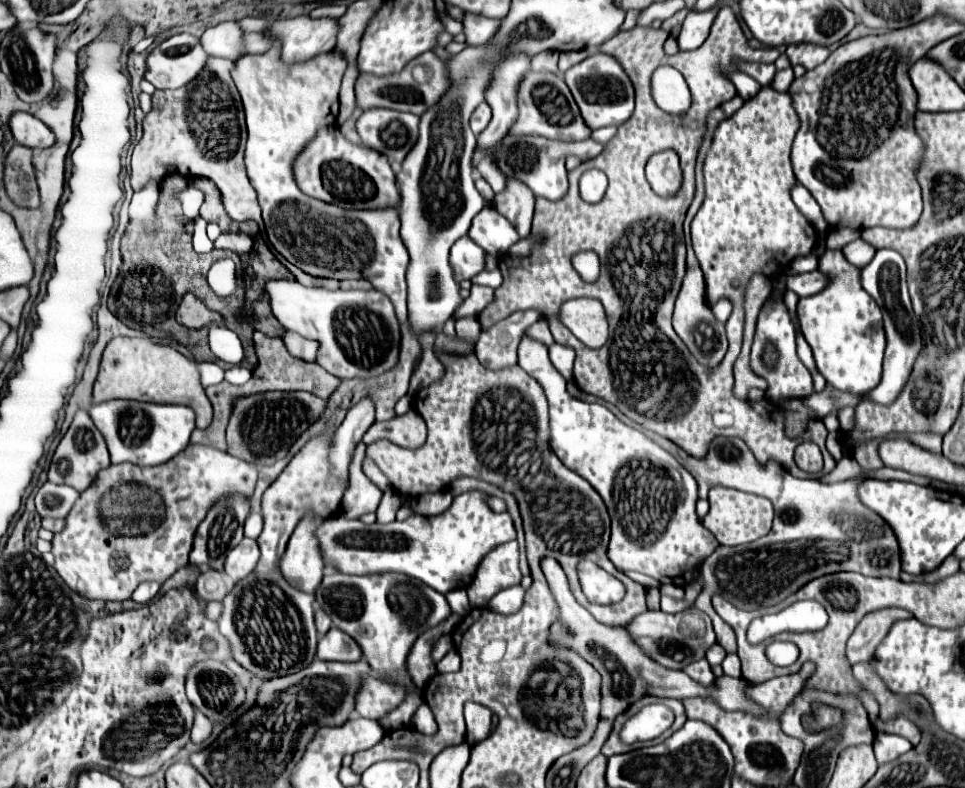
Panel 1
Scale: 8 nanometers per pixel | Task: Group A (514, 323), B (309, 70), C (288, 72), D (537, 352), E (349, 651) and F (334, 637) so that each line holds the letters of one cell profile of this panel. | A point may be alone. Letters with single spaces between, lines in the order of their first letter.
A
B C
D
E F

